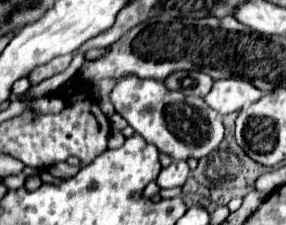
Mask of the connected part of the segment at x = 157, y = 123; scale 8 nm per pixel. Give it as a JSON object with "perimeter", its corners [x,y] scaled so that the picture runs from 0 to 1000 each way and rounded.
{"perimeter":[[[476,333],[413,342],[385,404],[385,449],[483,600],[497,600],[517,636],[538,636],[552,671],[601,689],[608,716],[720,698],[783,609],[776,520],[727,476],[706,431],[594,404],[566,360],[545,351],[490,351]]]}

